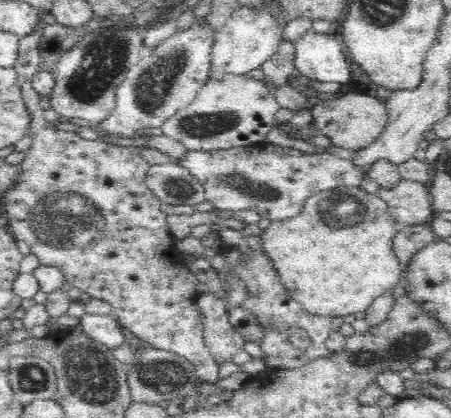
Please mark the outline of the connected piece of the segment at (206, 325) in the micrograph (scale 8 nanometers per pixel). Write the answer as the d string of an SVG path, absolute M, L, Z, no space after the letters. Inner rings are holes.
M208 291L201 292L196 307L203 315L203 341L210 354L218 364L230 362L247 340L230 325L225 301Z

